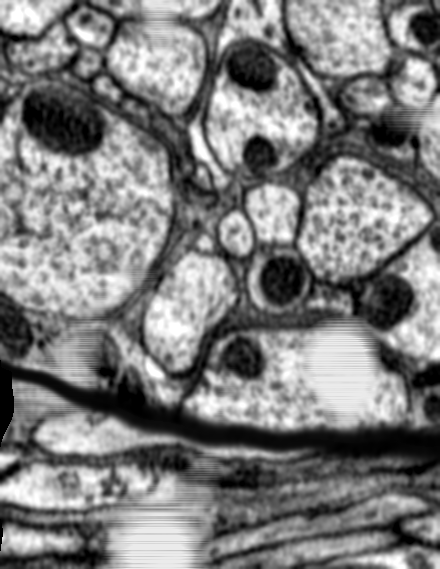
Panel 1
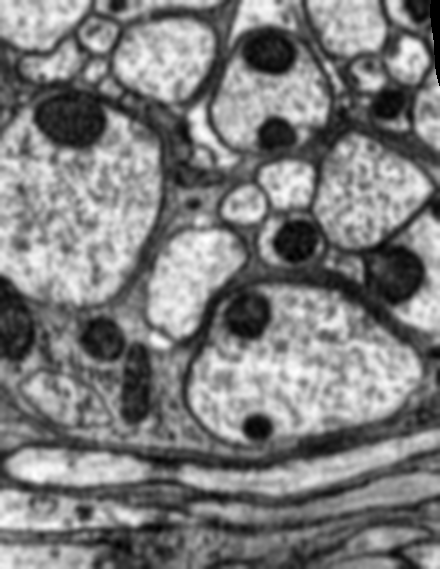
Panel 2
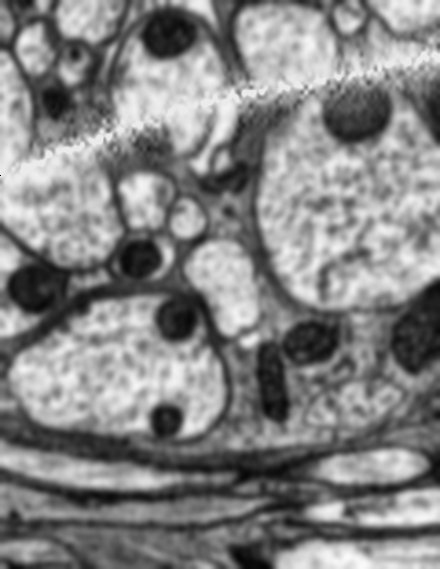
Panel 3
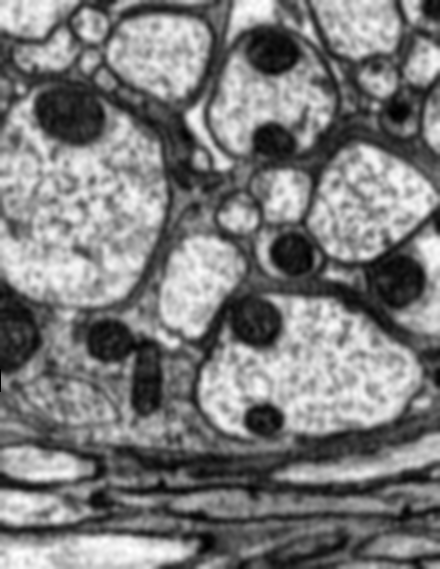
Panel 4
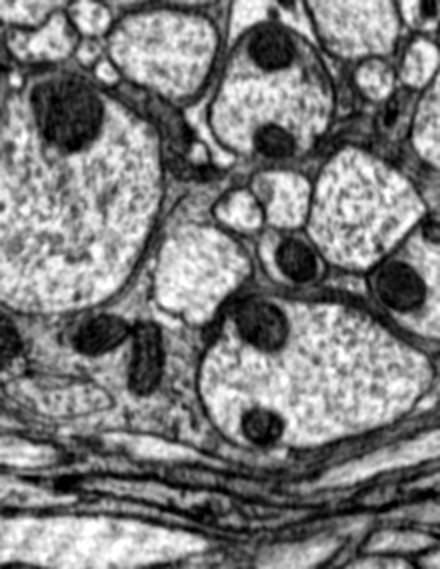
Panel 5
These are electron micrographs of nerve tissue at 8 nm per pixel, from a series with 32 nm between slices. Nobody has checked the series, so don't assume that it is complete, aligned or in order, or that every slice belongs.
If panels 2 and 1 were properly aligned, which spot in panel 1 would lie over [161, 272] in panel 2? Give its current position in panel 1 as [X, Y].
[167, 294]

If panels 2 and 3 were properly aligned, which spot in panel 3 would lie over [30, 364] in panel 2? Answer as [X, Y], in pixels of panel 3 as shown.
[395, 370]

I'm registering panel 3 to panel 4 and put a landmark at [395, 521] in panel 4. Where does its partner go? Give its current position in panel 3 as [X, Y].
[24, 526]

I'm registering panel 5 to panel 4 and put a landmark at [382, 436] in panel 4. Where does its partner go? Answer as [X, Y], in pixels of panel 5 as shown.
[380, 434]

